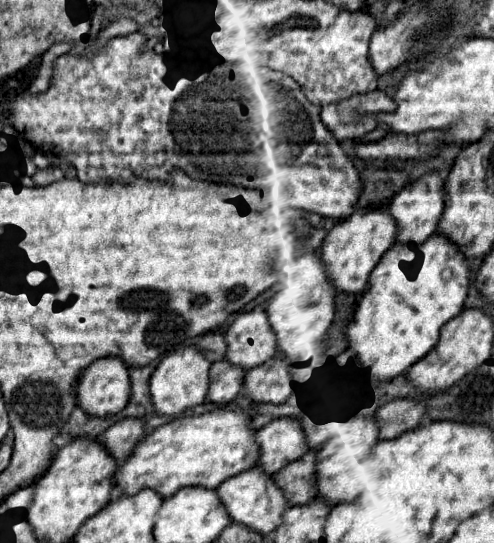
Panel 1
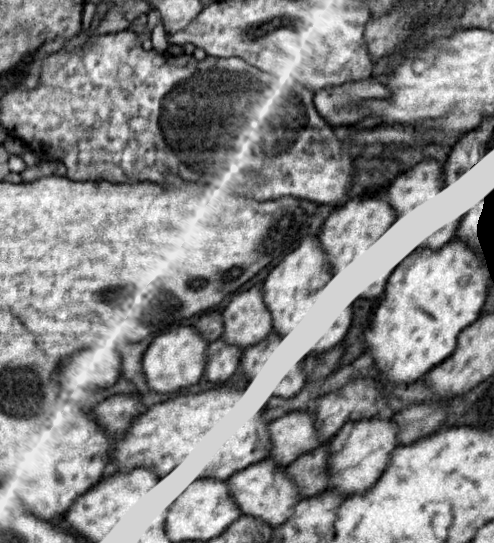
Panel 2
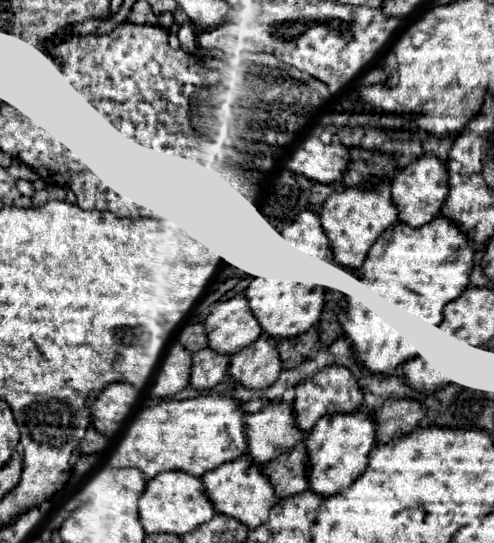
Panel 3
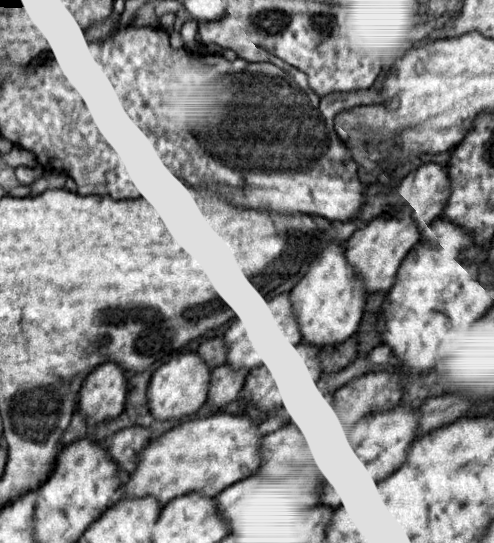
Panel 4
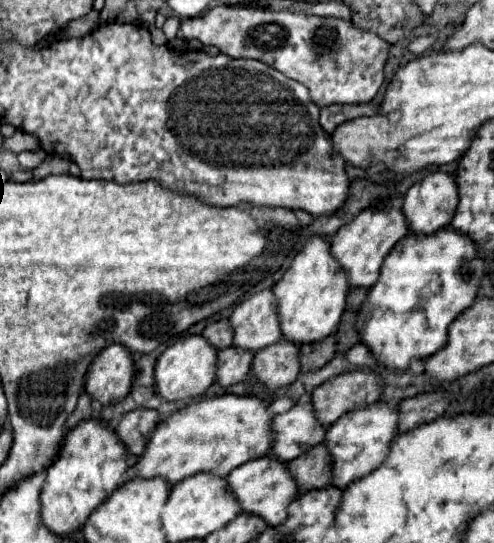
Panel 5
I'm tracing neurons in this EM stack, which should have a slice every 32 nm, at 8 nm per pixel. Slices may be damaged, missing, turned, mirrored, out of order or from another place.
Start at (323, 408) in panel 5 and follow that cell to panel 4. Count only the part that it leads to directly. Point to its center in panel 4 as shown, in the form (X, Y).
(375, 392)

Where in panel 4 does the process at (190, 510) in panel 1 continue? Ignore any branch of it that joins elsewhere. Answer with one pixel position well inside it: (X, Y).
(190, 524)

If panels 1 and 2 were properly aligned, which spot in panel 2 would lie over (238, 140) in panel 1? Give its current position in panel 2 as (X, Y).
(227, 137)

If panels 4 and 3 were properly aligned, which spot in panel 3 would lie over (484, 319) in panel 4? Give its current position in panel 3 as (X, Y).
(459, 298)

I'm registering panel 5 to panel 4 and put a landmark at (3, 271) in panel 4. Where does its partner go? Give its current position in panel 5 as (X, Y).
(7, 255)

